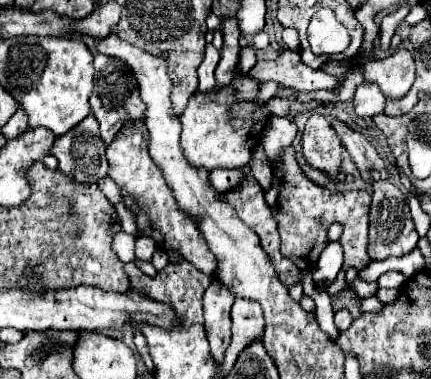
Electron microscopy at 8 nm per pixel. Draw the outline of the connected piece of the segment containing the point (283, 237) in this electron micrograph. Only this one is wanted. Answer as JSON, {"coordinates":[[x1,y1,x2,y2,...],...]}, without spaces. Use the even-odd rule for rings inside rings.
{"coordinates":[[288,151,288,155,284,155,284,171,274,173,274,183,272,183,274,191,278,191,274,205,272,205,272,213,274,219,278,221,278,231,280,231,280,241,282,247,280,251,292,253,286,255,292,263,296,263,298,269,302,271,312,271,316,267,318,255,320,251,328,245,328,237,326,231,330,227,332,221,340,221,344,225,344,233,340,237,340,243,344,247,344,269,354,267,360,269,364,267,370,259,366,253,366,235,368,235,368,207,370,207,370,191,346,191,346,193,330,193,320,189,318,185,314,185,310,179,304,177,304,173,300,171,296,159,294,159,294,151]]}

